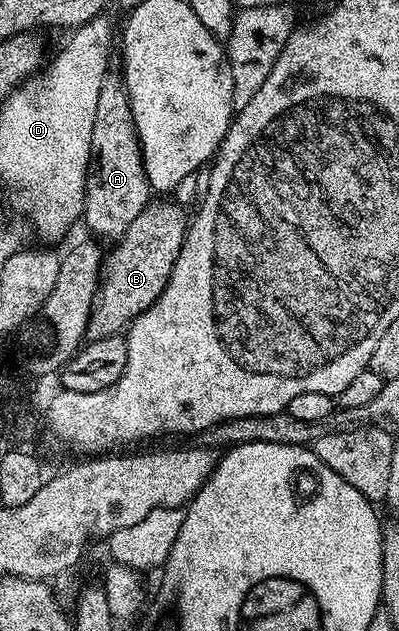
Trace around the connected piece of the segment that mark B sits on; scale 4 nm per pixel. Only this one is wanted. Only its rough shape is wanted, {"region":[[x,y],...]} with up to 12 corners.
{"region":[[151,200],[105,258],[86,341],[121,334],[164,291],[188,228]]}

